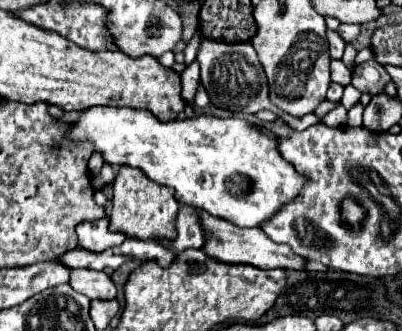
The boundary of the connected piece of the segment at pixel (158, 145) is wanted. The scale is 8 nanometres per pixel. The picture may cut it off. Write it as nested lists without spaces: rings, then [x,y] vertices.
[[[94,106],[86,108],[76,122],[66,132],[70,144],[90,142],[94,152],[100,152],[104,164],[112,166],[132,166],[142,170],[156,184],[168,186],[174,190],[174,198],[180,204],[204,210],[216,218],[228,220],[240,228],[258,226],[264,218],[274,216],[282,204],[298,196],[304,176],[300,176],[292,164],[288,164],[276,150],[276,138],[246,120],[238,118],[214,118],[214,116],[196,116],[186,120],[160,122],[148,110],[132,108],[112,108],[112,106]]]

